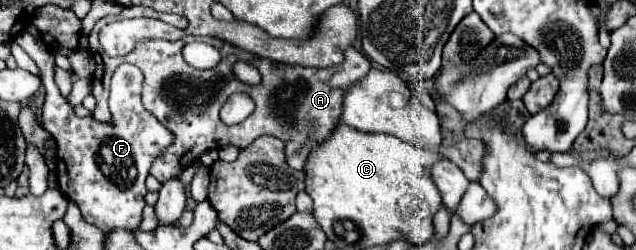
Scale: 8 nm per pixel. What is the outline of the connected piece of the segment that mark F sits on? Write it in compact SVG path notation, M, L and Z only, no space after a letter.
M20 33L16 43L36 61L42 71L42 85L46 87L46 103L42 109L44 129L58 143L56 157L56 177L60 191L74 201L84 221L96 225L98 229L138 229L142 221L142 209L146 205L146 175L154 157L172 143L172 133L158 123L142 105L142 71L134 65L120 65L114 71L109 102L112 102L112 125L100 123L94 117L76 117L72 105L60 95L54 83L54 55L42 49L30 33Z

